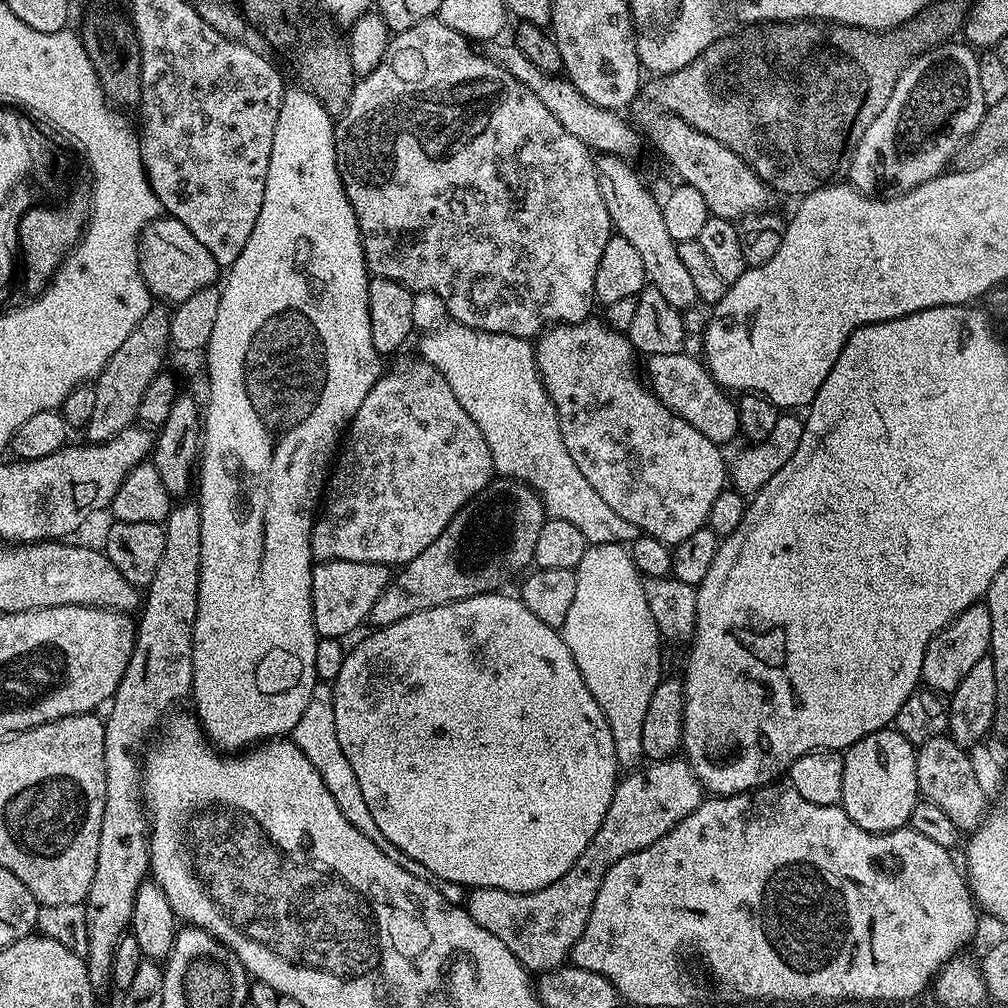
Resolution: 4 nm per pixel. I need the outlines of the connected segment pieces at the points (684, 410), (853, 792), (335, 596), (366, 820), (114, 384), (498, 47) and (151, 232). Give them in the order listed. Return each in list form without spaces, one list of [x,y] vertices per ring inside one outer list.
[[[685,350],[674,354],[654,354],[647,357],[647,387],[671,412],[678,414],[678,418],[690,422],[694,430],[706,434],[706,438],[710,438],[718,445],[727,446],[732,439],[737,439],[740,430],[736,404],[724,397],[727,395],[708,373],[703,359],[696,357],[695,360],[690,352]]]
[[[889,726],[866,734],[843,753],[842,798],[840,807],[850,814],[862,830],[893,832],[905,827],[920,796],[916,777],[916,748],[910,741]]]
[[[322,560],[312,569],[312,613],[317,637],[339,641],[340,636],[352,632],[374,610],[374,602],[392,583],[393,569],[374,562],[346,562]]]
[[[317,682],[314,690],[310,690],[310,702],[306,702],[306,710],[302,710],[302,718],[298,718],[298,726],[294,726],[294,730],[290,733],[290,739],[296,743],[298,750],[302,750],[302,754],[306,754],[306,758],[310,758],[314,770],[318,770],[318,774],[322,774],[322,782],[326,786],[326,790],[330,790],[330,794],[334,794],[334,802],[338,802],[338,810],[342,810],[342,814],[346,814],[346,822],[352,822],[354,826],[358,826],[358,830],[362,830],[362,834],[366,834],[366,838],[374,841],[378,850],[382,850],[382,854],[386,854],[386,858],[390,858],[390,862],[402,866],[402,870],[406,870],[406,874],[414,874],[414,878],[423,880],[433,879],[430,870],[426,870],[426,866],[422,866],[422,862],[414,862],[414,858],[402,854],[402,850],[398,850],[398,846],[386,842],[382,830],[378,830],[378,826],[374,823],[374,817],[370,815],[370,810],[362,798],[362,789],[358,787],[358,778],[354,774],[354,769],[350,766],[346,754],[342,754],[342,746],[338,743],[338,729],[334,726],[334,694],[331,683]]]
[[[154,306],[142,318],[136,330],[114,350],[110,362],[100,371],[94,381],[96,397],[94,398],[94,414],[90,414],[90,422],[86,429],[86,440],[90,444],[101,444],[122,430],[133,427],[138,420],[138,406],[142,406],[142,394],[146,394],[146,386],[154,382],[156,375],[165,367],[164,355],[170,352],[170,320],[171,311],[164,306]]]
[[[493,39],[487,41],[484,48],[486,48],[484,54],[488,59],[500,64],[516,81],[522,82],[527,89],[530,89],[546,106],[546,110],[549,110],[570,134],[578,138],[591,151],[620,156],[627,160],[634,159],[633,157],[639,152],[640,140],[633,128],[622,118],[621,113],[594,105],[588,98],[583,98],[581,92],[565,77],[540,70],[515,43],[504,44],[502,40]]]
[[[169,216],[157,217],[141,229],[139,266],[140,276],[153,297],[170,300],[172,304],[185,301],[198,290],[211,287],[220,276],[220,265],[206,246],[194,238],[182,222]]]

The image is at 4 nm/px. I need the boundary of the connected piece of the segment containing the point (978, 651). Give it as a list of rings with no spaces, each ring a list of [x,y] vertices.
[[[987,603],[971,604],[928,643],[926,654],[922,658],[920,679],[937,694],[951,694],[958,686],[958,682],[962,682],[962,678],[977,665],[978,660],[989,655],[991,646],[992,623]]]

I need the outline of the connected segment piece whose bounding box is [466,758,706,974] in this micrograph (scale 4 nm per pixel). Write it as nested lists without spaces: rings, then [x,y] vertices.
[[[669,758],[647,766],[649,768],[629,771],[625,775],[628,777],[617,783],[614,798],[610,798],[610,810],[606,810],[598,834],[590,838],[590,846],[578,854],[578,862],[574,862],[558,882],[550,882],[550,886],[533,892],[474,888],[467,893],[470,918],[474,918],[482,930],[490,930],[494,938],[501,940],[529,973],[557,971],[571,957],[572,947],[582,938],[582,930],[592,913],[602,878],[606,878],[606,870],[610,870],[618,858],[626,858],[626,854],[634,854],[658,842],[658,838],[682,822],[682,818],[705,799],[706,793],[687,760]]]

